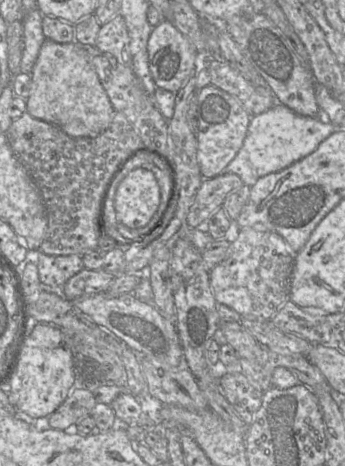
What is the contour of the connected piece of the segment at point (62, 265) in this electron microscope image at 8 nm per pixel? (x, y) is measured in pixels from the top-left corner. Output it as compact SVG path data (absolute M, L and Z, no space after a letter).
M38 250L38 275L47 291L61 293L64 284L84 268L81 255L47 255Z

